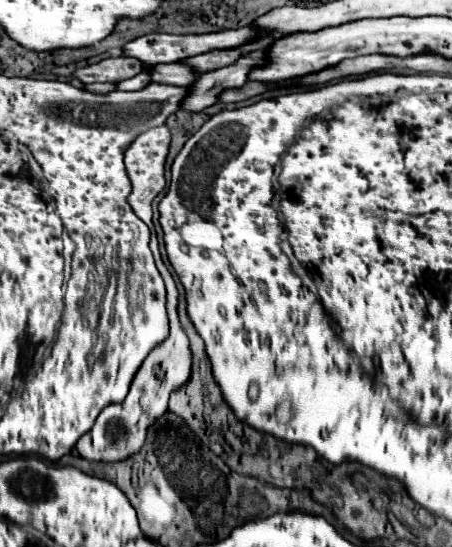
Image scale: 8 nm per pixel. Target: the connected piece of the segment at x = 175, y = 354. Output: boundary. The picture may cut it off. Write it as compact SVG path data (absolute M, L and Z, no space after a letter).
M167 313L169 315L169 337L163 341L163 345L151 349L151 353L145 357L143 365L139 367L131 389L121 403L111 403L107 405L91 431L77 441L77 451L83 459L89 461L121 461L129 457L131 453L139 451L143 441L145 441L145 431L147 427L161 417L167 411L167 401L169 393L175 387L181 387L191 373L191 351L189 351L189 341L187 335L183 333L179 325L177 313Z

